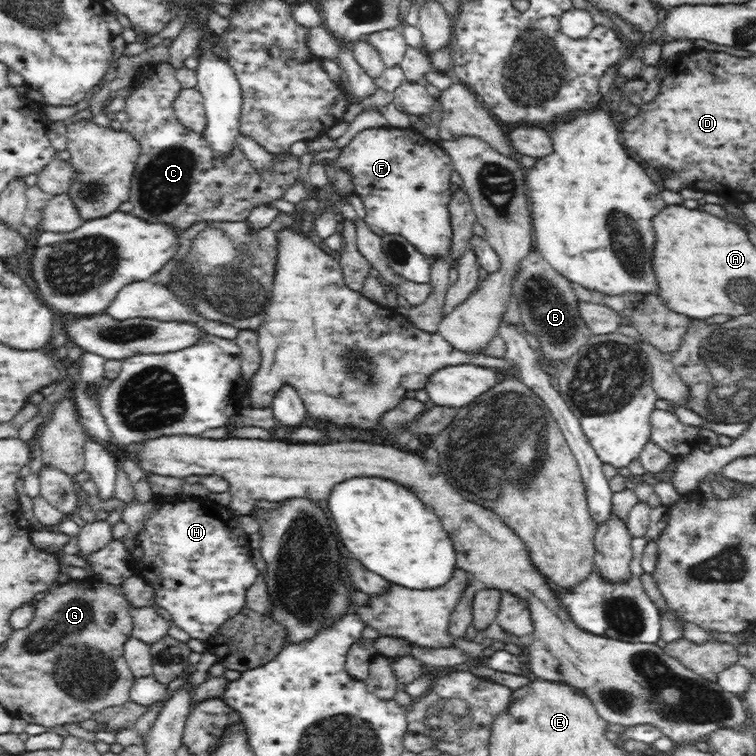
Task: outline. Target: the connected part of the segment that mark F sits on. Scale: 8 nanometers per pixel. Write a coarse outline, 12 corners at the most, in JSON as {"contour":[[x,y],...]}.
{"contour":[[368,128],[334,161],[378,236],[450,260],[455,166],[414,128]]}

